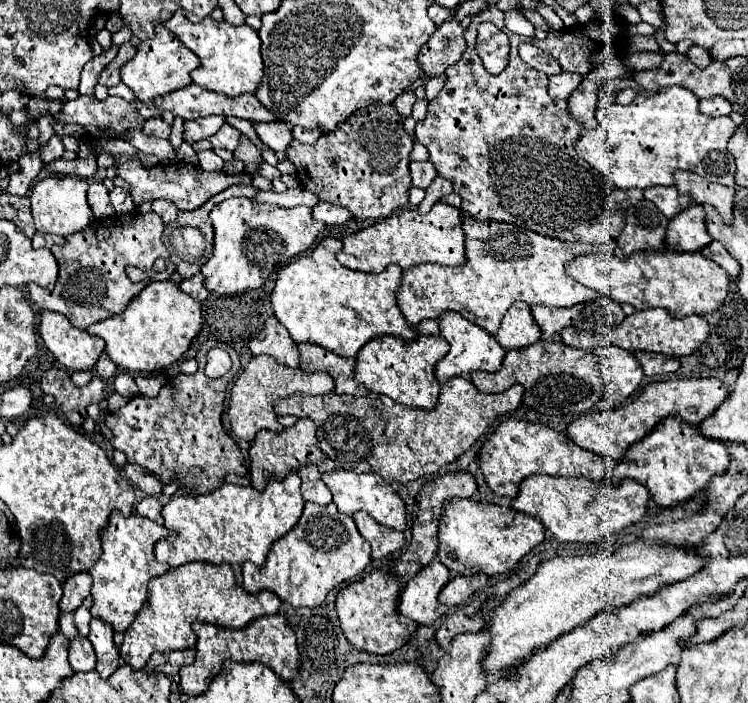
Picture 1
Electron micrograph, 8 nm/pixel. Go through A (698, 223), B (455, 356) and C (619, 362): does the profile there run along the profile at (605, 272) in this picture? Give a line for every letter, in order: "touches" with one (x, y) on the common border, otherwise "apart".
A: touches (682, 252)
B: apart
C: apart

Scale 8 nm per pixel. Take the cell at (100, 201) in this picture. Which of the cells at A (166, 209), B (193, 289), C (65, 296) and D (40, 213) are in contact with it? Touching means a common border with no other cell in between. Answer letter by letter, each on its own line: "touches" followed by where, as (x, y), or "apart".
A: apart
B: apart
C: touches (104, 217)
D: touches (88, 202)

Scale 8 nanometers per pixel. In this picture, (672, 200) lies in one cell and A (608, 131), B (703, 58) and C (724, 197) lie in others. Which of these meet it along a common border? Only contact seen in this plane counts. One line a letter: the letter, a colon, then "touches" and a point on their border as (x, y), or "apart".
A: touches (658, 185)
B: apart
C: touches (684, 194)

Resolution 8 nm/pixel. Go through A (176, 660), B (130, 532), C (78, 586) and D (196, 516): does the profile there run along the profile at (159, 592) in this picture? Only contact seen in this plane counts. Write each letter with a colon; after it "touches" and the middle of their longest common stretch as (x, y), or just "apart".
A: touches (180, 650)
B: touches (145, 597)
C: apart
D: touches (207, 562)

